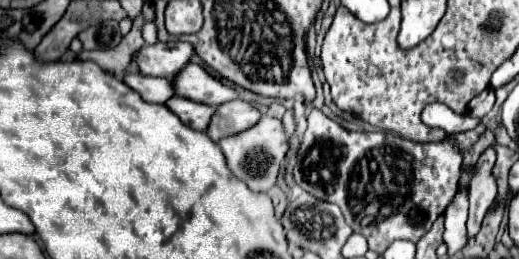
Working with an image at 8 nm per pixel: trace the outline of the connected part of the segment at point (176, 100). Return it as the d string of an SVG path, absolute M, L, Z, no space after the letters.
M173 96L165 102L165 106L177 114L181 118L183 124L191 126L193 130L207 130L207 124L215 112L215 108L207 106L207 104L199 104L199 102L193 102L193 100L187 100L187 98L181 98L181 96Z

